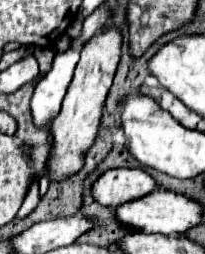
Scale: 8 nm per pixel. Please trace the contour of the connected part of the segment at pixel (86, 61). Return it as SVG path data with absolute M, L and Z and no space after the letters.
M108 23L100 33L96 33L88 41L88 45L82 47L82 57L74 71L74 79L68 87L66 99L62 101L62 111L58 113L58 119L54 119L52 123L54 149L50 151L50 159L48 159L50 183L70 179L84 167L86 151L94 145L94 139L98 135L104 101L106 101L106 95L110 91L112 79L114 79L114 73L120 61L120 45L122 45L120 31L110 27Z

